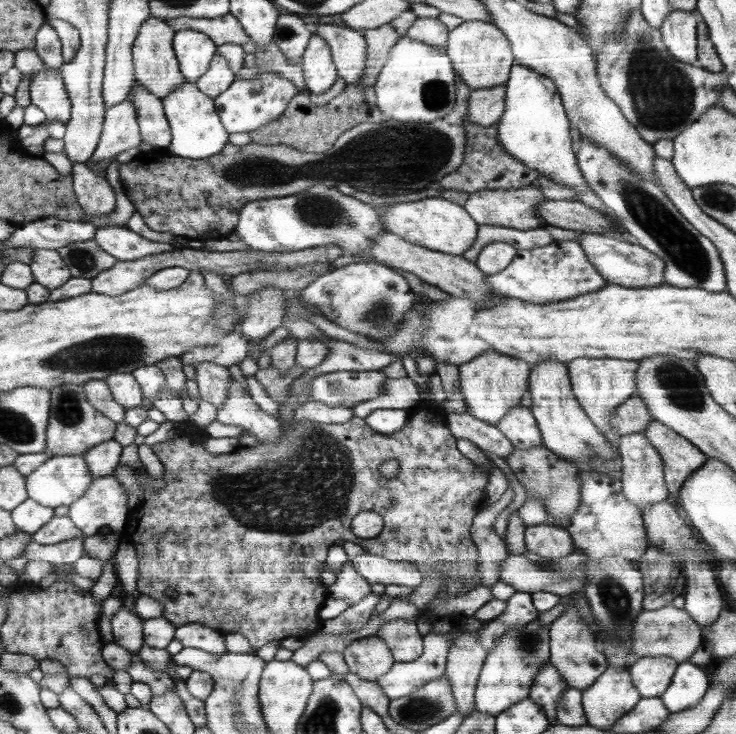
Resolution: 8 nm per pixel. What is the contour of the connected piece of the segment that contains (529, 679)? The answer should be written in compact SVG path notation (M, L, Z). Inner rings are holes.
M534 619L527 622L523 629L504 631L499 636L496 646L487 653L486 662L476 685L475 710L496 716L530 696L535 676L545 662L549 661L549 625L543 625L538 619Z

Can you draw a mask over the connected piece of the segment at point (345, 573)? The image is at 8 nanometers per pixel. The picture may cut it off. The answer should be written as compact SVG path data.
M350 562L346 563L338 574L333 585L328 586L329 596L335 599L342 599L351 602L351 606L356 606L358 601L371 594L371 583L367 581L353 567Z

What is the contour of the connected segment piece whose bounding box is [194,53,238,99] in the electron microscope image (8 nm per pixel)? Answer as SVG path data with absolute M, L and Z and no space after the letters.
M219 53L216 54L216 62L212 62L212 70L204 73L200 82L194 82L204 94L210 95L213 99L228 90L236 82L238 75L230 67L227 58Z

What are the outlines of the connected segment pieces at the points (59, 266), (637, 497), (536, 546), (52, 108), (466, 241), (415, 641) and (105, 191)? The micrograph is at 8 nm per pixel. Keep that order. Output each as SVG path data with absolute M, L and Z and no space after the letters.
M34 249L30 269L34 281L48 291L59 288L71 278L62 258L54 250Z
M642 432L619 437L619 453L623 465L621 476L623 493L630 502L637 504L642 511L647 504L656 504L670 498L665 483L662 459Z
M526 525L525 547L544 563L546 558L565 560L575 550L570 532L554 525Z
M47 68L32 74L29 93L31 102L40 107L47 120L66 124L71 119L72 103L58 69Z
M443 197L416 198L406 202L396 202L387 206L383 212L385 229L400 238L407 239L410 243L428 247L429 250L463 256L475 245L476 234L479 234L478 224L475 219L468 216L468 211Z
M416 619L386 621L375 634L390 649L395 662L415 661L423 651L423 636L416 627Z
M73 162L74 191L79 205L91 216L108 215L115 209L114 189L102 174L88 168L85 163Z

